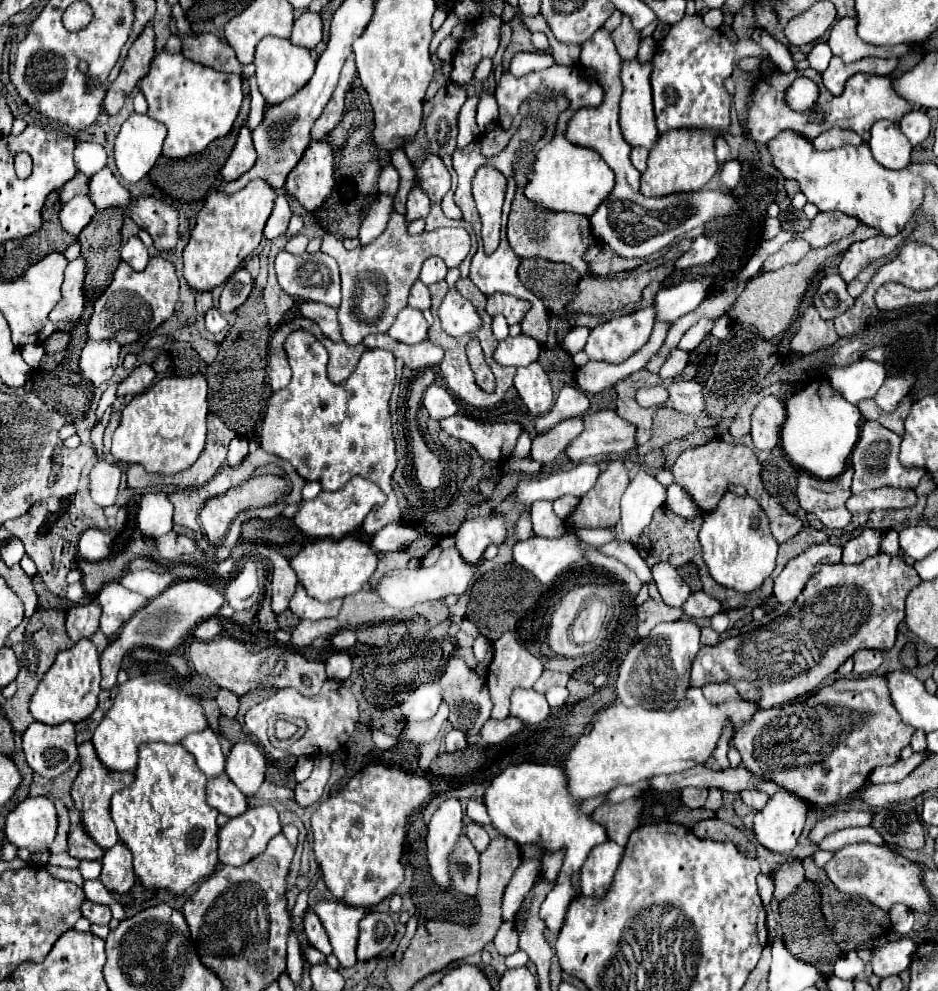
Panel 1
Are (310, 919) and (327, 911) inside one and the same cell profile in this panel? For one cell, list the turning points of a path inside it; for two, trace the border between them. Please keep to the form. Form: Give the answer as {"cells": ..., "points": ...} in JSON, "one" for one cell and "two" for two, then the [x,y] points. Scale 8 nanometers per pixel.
{"cells":"two","points":[[315,913],[320,918],[320,921],[322,922],[322,925],[324,926],[326,933],[328,934],[330,945],[333,949],[333,954]]}

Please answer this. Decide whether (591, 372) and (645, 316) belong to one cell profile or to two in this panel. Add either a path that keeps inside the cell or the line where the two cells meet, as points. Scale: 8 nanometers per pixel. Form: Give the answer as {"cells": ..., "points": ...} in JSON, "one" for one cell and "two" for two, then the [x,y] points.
{"cells":"two","points":[[589,361],[611,363],[614,365],[623,363],[646,345],[652,334],[655,322]]}

